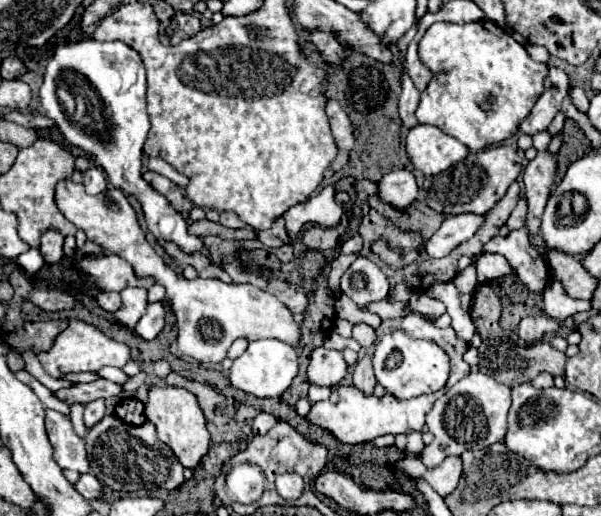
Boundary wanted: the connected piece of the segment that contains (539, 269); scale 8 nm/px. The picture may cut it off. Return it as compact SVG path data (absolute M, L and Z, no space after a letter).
M523 226L511 230L509 236L493 236L485 246L485 252L497 252L507 258L515 276L529 288L529 292L543 292L549 280L549 266L545 256L541 256L531 244L529 230Z

